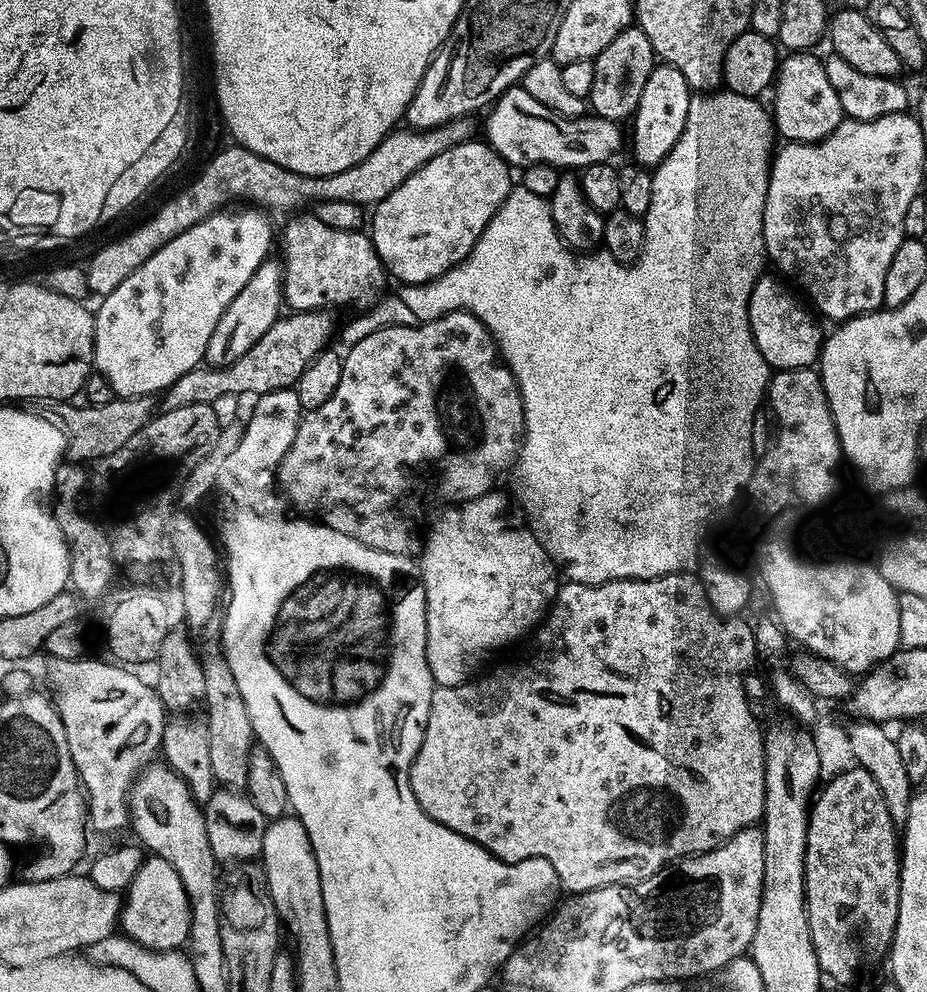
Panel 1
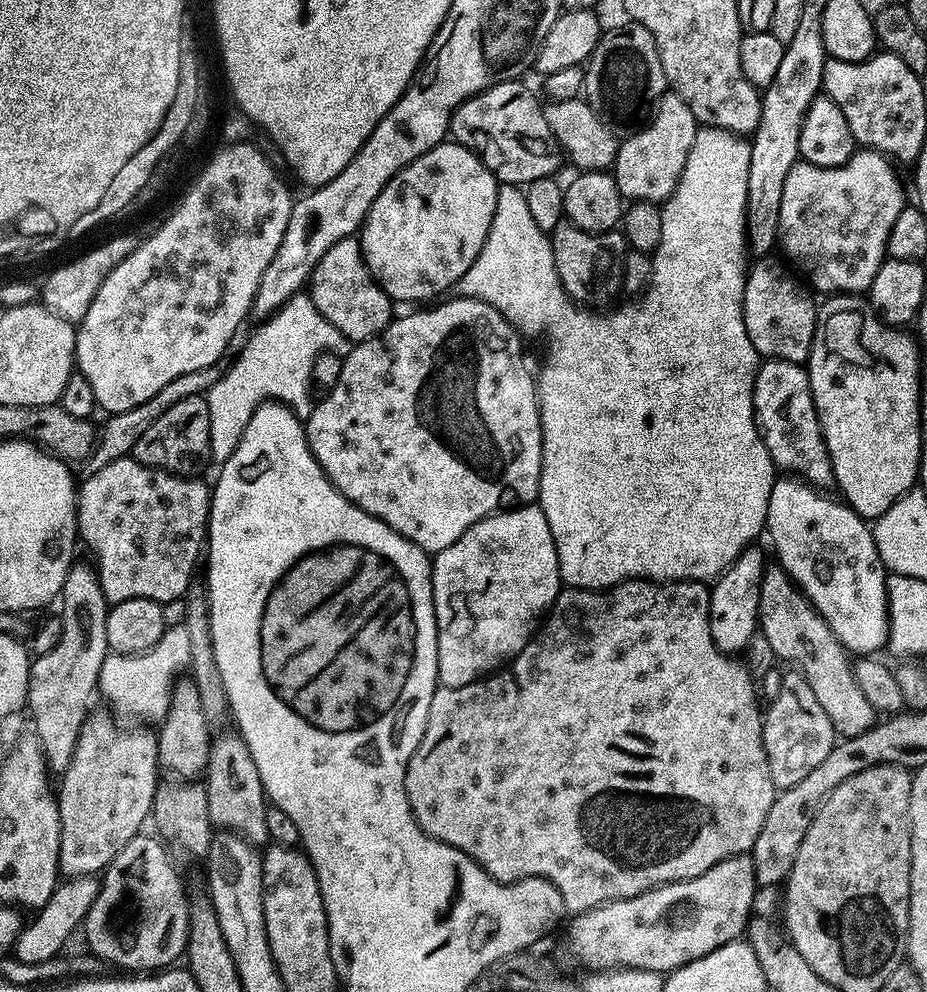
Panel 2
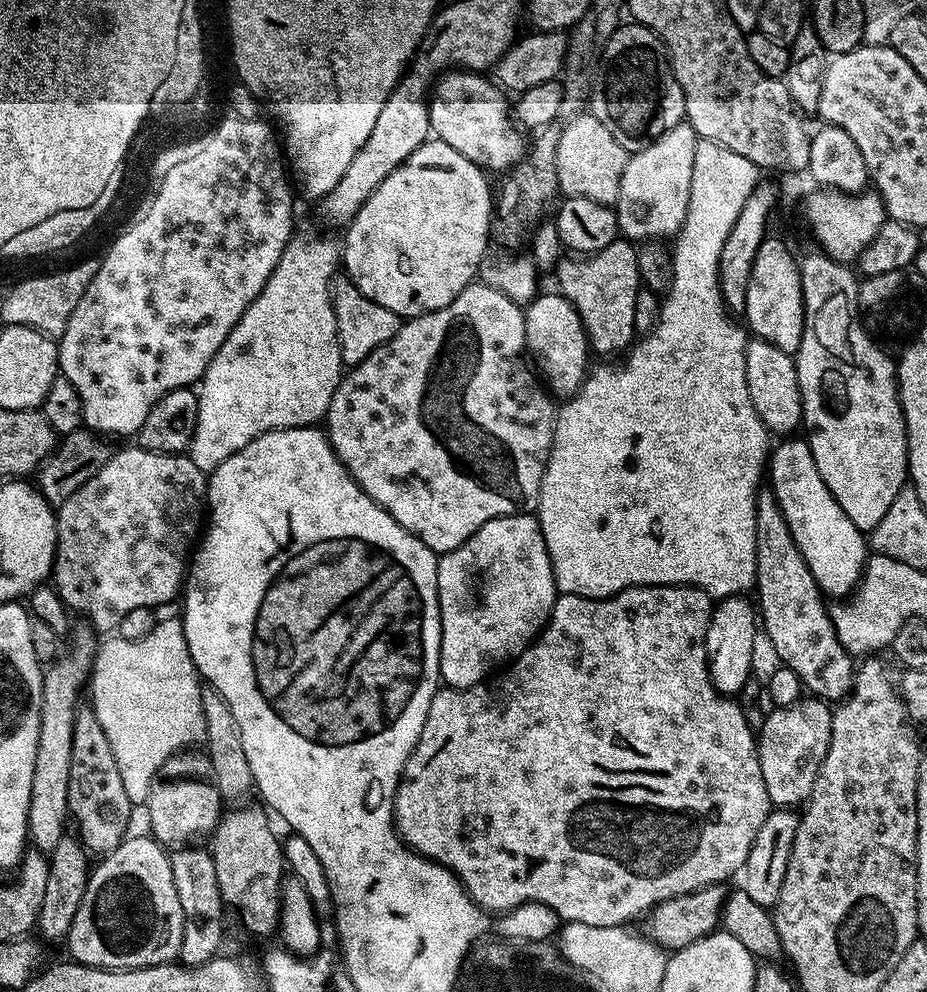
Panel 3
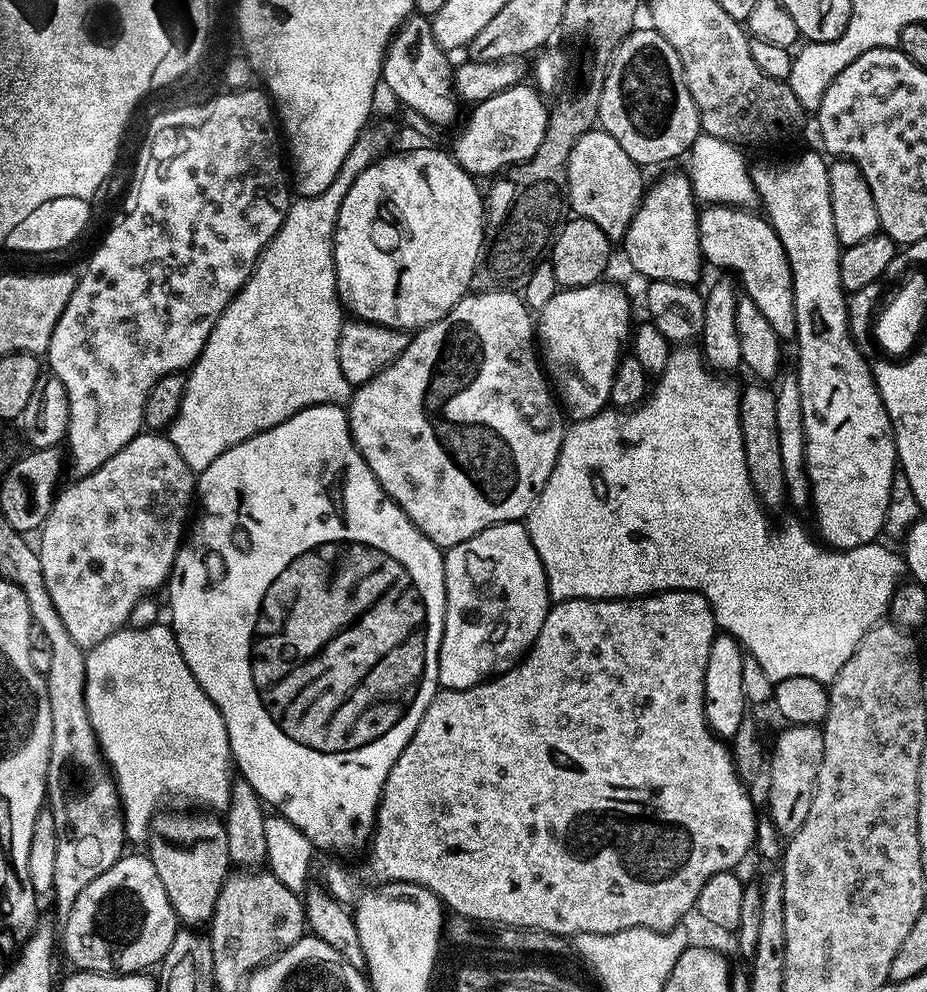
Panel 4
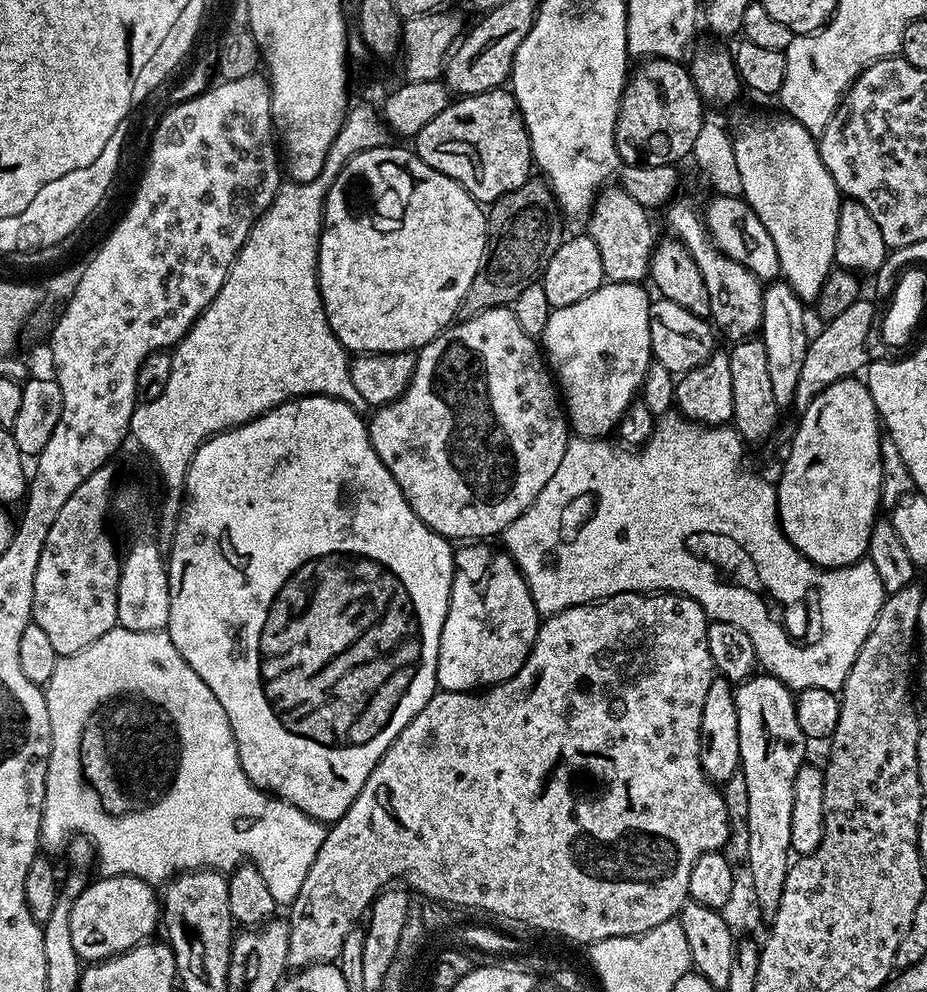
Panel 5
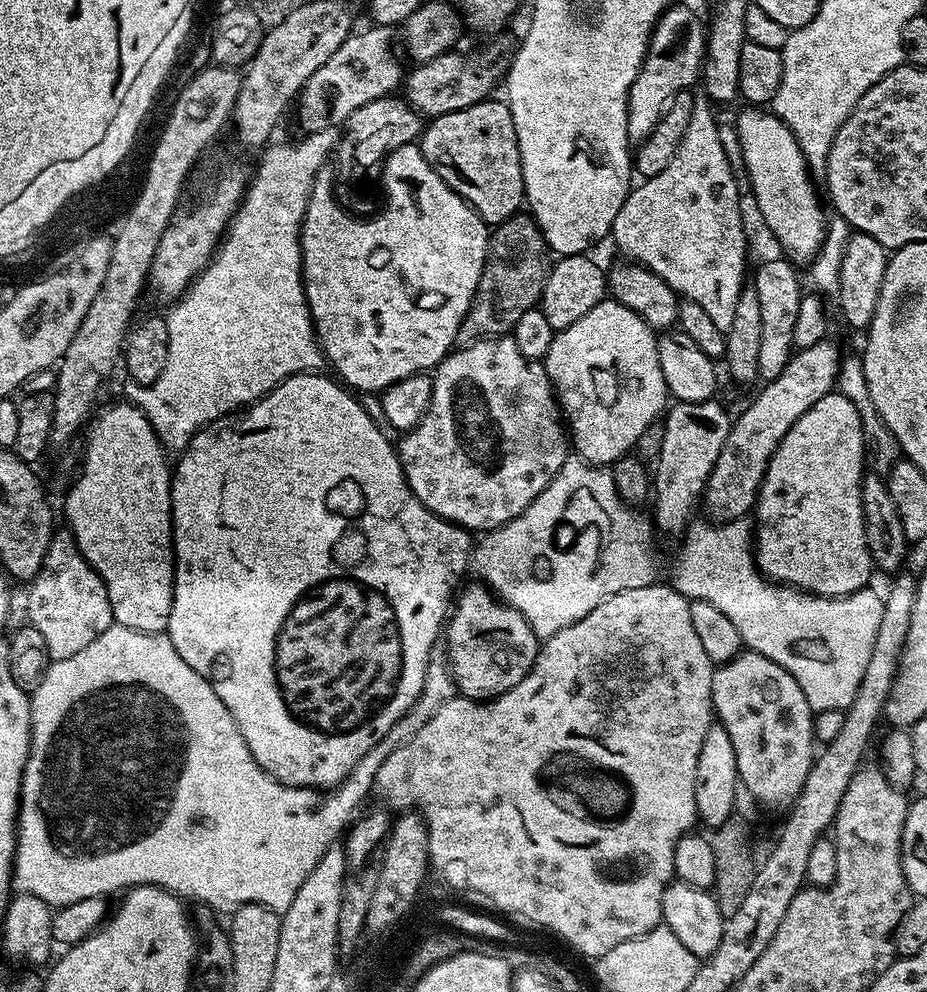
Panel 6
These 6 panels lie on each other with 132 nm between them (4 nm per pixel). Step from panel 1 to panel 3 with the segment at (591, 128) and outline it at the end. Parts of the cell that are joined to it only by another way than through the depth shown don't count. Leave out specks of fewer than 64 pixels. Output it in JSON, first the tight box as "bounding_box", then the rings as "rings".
{"bounding_box":[428,70,526,173],"rings":[[[448,70],[435,81],[428,101],[428,113],[432,127],[431,135],[435,139],[446,142],[446,146],[453,147],[463,157],[470,158],[480,167],[486,170],[493,168],[494,171],[503,173],[505,170],[513,168],[523,158],[526,151],[526,140],[524,144],[523,136],[525,133],[521,131],[514,119],[514,112],[504,89],[489,77],[488,81],[484,76],[487,75],[476,70]]]}

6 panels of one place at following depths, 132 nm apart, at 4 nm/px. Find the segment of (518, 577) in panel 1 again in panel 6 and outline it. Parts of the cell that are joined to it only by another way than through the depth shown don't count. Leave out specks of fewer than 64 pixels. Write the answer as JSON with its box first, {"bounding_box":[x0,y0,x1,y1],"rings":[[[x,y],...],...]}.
{"bounding_box":[446,587,538,700],"rings":[[[479,587],[459,593],[460,605],[455,605],[446,626],[446,656],[459,695],[467,700],[492,700],[526,678],[536,660],[538,638],[518,610],[501,602],[487,587]]]}

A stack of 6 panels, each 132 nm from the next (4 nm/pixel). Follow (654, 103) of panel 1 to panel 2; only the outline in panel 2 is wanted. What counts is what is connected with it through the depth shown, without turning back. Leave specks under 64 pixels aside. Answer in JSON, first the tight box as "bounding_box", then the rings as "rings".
{"bounding_box":[614,92,698,205],"rings":[[[665,92],[652,113],[652,119],[640,131],[619,141],[614,175],[625,201],[648,201],[659,205],[667,200],[678,186],[682,170],[686,170],[686,158],[690,158],[690,146],[694,146],[697,131],[698,125],[694,114],[690,114],[690,106],[682,102],[677,92]]]}

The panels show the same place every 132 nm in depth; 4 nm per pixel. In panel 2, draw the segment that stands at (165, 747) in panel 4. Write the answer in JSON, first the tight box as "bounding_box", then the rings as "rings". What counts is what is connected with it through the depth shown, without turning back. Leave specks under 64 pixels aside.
{"bounding_box":[98,622,190,726],"rings":[[[176,622],[173,628],[172,625],[165,627],[160,641],[142,654],[123,656],[112,652],[108,655],[106,662],[102,662],[98,692],[101,697],[104,695],[108,699],[107,707],[117,717],[140,726],[156,726],[166,718],[172,690],[189,668],[190,633],[182,622]]]}

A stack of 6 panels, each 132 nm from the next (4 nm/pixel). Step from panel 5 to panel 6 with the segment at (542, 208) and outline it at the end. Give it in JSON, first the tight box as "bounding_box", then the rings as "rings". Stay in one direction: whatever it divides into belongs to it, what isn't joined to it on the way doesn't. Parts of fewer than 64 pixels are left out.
{"bounding_box":[456,214,550,346],"rings":[[[517,214],[495,225],[488,237],[488,253],[484,259],[482,278],[456,335],[456,344],[463,346],[472,344],[475,340],[511,333],[518,318],[522,318],[526,310],[537,307],[540,303],[550,267],[549,252],[540,227],[527,215]]]}

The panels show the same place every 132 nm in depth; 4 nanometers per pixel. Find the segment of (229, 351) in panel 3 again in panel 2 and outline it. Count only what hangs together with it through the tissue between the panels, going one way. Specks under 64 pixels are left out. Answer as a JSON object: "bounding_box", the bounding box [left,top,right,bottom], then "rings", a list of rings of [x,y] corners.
{"bounding_box":[206,294,350,462],"rings":[[[297,294],[290,297],[273,316],[267,317],[248,336],[248,345],[236,356],[236,361],[227,369],[223,369],[220,380],[208,393],[206,399],[210,406],[210,450],[209,457],[213,461],[223,462],[234,454],[238,442],[244,437],[246,426],[258,410],[260,404],[279,402],[291,408],[301,422],[307,421],[314,407],[312,400],[312,371],[316,368],[316,359],[323,352],[347,353],[350,341],[331,324],[322,318],[322,314],[314,306],[311,295]]]}

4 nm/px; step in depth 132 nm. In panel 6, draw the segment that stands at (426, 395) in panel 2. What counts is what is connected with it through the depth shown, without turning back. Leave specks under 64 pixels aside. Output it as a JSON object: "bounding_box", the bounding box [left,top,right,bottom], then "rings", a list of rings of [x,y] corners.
{"bounding_box":[399,334,570,534],"rings":[[[508,334],[486,340],[475,340],[472,344],[457,347],[449,352],[444,357],[444,361],[436,365],[434,369],[432,398],[428,413],[422,418],[418,427],[403,433],[399,440],[400,465],[410,490],[436,516],[441,516],[442,519],[449,520],[452,524],[459,524],[461,528],[467,528],[476,534],[490,532],[521,516],[530,506],[530,502],[534,502],[534,498],[538,498],[538,494],[542,494],[542,490],[546,490],[546,486],[570,458],[570,436],[566,431],[565,421],[562,419],[556,393],[552,387],[552,379],[546,374],[543,363],[539,360],[527,360],[522,354],[522,350],[518,350],[518,346]]]}

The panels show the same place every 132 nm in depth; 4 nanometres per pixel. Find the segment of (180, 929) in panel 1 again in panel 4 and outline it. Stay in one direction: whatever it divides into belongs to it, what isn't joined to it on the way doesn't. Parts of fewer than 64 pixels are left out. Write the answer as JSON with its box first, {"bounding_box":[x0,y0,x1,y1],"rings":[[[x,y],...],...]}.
{"bounding_box":[62,854,178,974],"rings":[[[125,854],[121,856],[118,862],[114,862],[114,866],[110,866],[110,870],[106,870],[106,874],[98,874],[98,878],[94,878],[94,882],[90,882],[90,886],[86,886],[86,890],[82,890],[82,894],[78,894],[77,900],[74,902],[74,910],[70,910],[70,914],[62,921],[62,952],[68,955],[68,960],[81,972],[111,972],[113,974],[140,974],[145,970],[152,970],[159,965],[164,959],[166,950],[170,950],[170,942],[174,942],[178,931],[178,921],[174,910],[170,906],[170,898],[166,898],[166,889],[162,886],[162,878],[158,878],[158,870],[154,870],[154,862],[147,854],[140,856],[131,856]]]}

